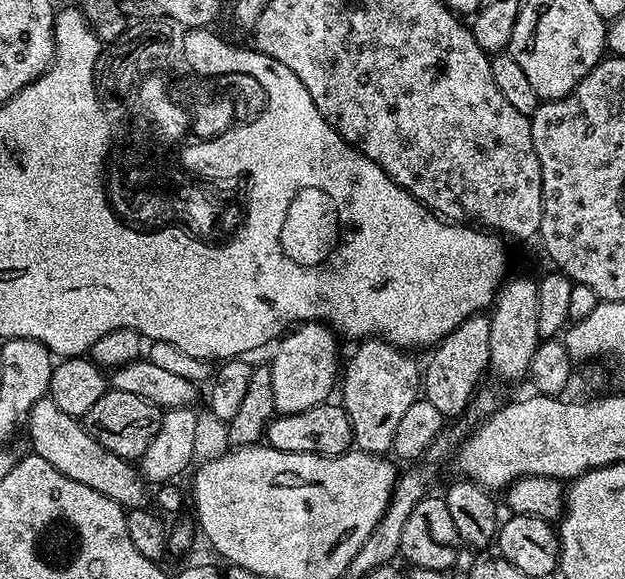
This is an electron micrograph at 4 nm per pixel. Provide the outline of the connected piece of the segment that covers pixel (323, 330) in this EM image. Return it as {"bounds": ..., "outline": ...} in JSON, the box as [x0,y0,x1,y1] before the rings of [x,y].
{"bounds":[269,321,341,414],"outline":[[[305,321],[296,324],[274,346],[275,354],[269,358],[269,364],[276,414],[309,411],[309,407],[324,404],[334,389],[336,392],[337,378],[341,373],[338,343],[336,334],[326,324]]]}

